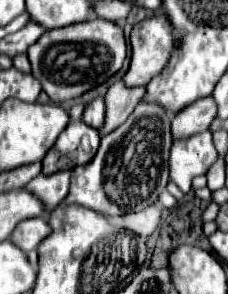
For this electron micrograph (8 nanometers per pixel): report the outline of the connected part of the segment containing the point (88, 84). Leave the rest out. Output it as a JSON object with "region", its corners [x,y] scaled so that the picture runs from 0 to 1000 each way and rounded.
{"region":[[[412,61],[360,82],[254,95],[237,109],[193,109],[175,136],[123,163],[123,197],[149,265],[175,272],[184,306],[219,327],[219,340],[281,347],[421,299],[500,259],[553,204],[553,136],[518,82]]]}

